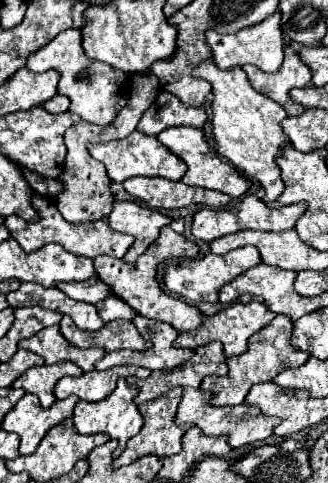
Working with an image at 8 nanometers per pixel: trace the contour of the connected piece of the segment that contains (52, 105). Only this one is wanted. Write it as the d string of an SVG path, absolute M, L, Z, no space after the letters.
M56 94L56 96L52 96L52 100L46 100L46 104L44 104L44 108L48 110L48 112L56 112L56 114L62 114L62 112L66 112L68 110L68 104L70 104L70 100L66 98L66 96L62 96L62 94Z

